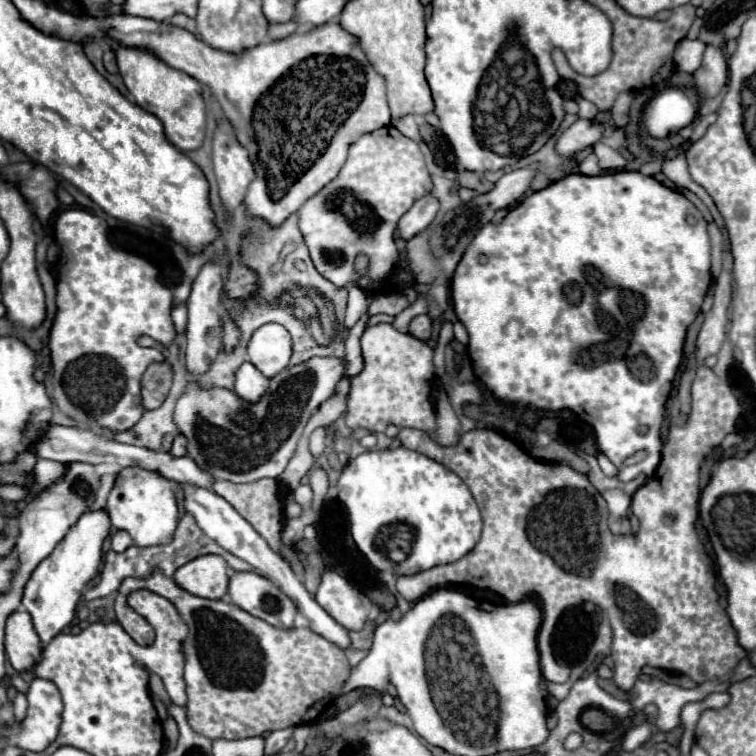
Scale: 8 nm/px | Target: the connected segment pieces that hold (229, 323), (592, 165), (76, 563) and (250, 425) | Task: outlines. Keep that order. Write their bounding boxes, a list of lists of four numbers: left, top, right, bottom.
[[221,313,241,353],[581,153,601,175],[21,511,111,645],[175,357,343,483]]

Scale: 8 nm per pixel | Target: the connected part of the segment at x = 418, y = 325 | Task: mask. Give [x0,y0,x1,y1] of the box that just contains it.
[409,315,433,341]

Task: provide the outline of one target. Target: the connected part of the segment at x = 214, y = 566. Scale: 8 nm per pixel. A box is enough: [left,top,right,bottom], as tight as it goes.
[173,555,229,599]

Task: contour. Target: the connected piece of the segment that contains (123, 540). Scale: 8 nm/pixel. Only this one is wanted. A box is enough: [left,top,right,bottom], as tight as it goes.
[111,531,133,553]

